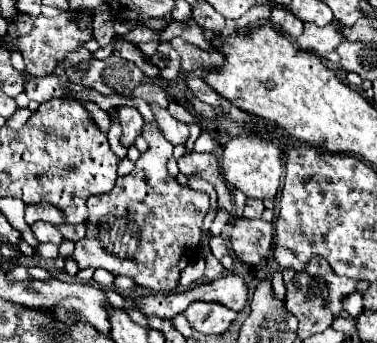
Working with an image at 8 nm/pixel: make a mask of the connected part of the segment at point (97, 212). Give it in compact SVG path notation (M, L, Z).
M156 121L144 127L148 151L144 151L130 175L118 177L116 185L104 197L88 199L86 237L76 243L72 259L80 269L106 269L114 275L134 279L140 287L168 293L178 285L180 271L188 265L190 249L200 243L200 227L210 209L210 197L180 185L166 171L166 161L172 157L172 143L168 143Z

